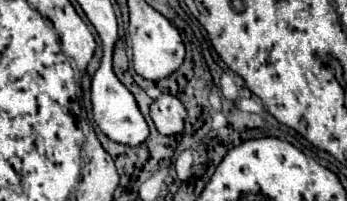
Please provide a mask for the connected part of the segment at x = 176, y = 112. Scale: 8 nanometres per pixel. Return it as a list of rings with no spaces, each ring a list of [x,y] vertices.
[[[162,94],[156,98],[150,106],[150,118],[154,120],[156,128],[164,136],[180,134],[184,130],[184,118],[186,118],[186,108],[184,104],[170,94]]]

